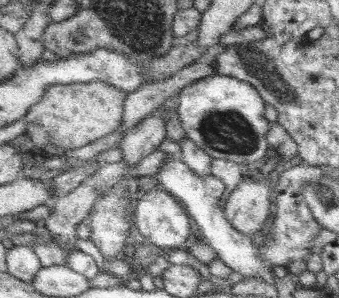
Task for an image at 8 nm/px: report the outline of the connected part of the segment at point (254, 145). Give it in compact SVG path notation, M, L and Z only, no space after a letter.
M215 73L180 89L177 95L177 117L186 137L207 155L215 159L234 161L245 168L248 163L265 157L270 147L266 140L270 122L265 118L265 105L259 92L250 83Z

